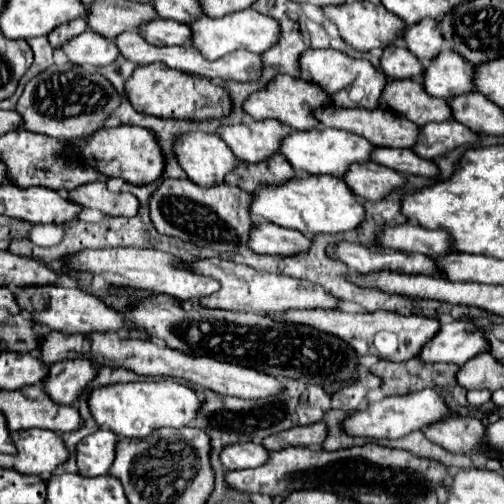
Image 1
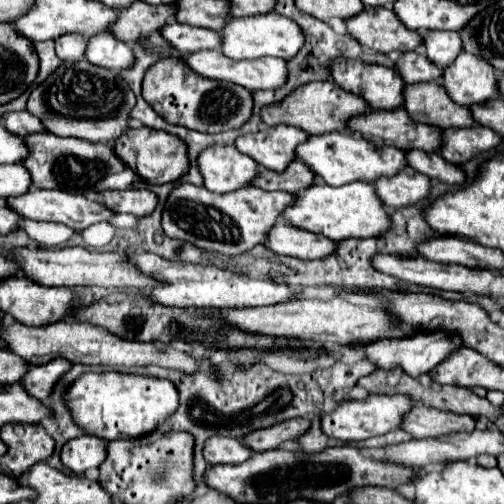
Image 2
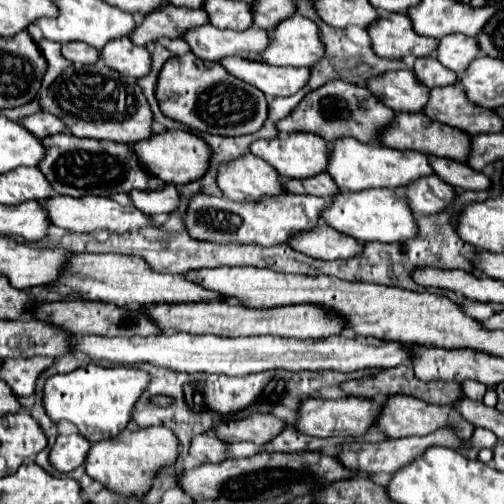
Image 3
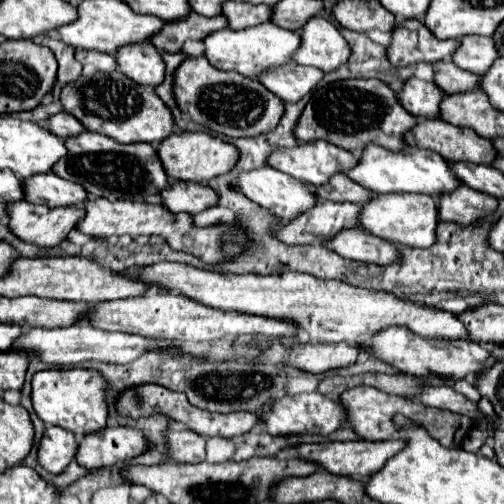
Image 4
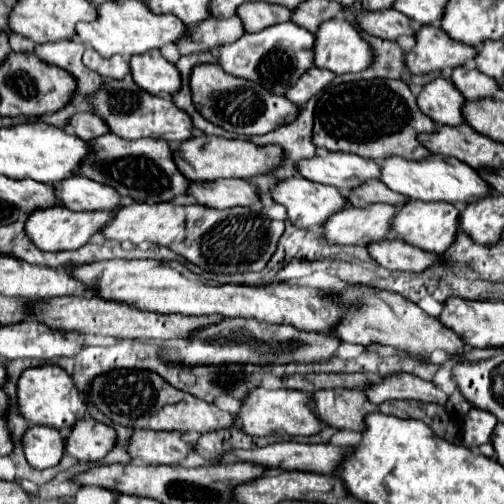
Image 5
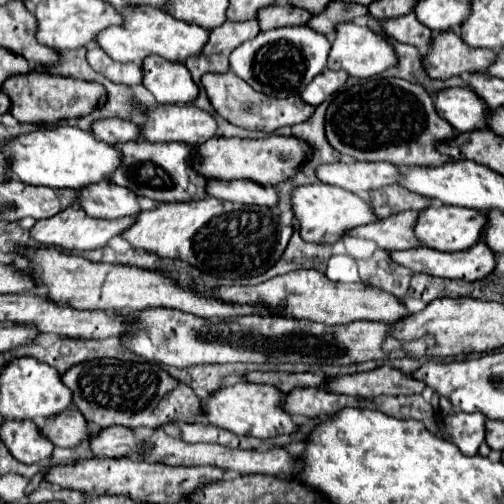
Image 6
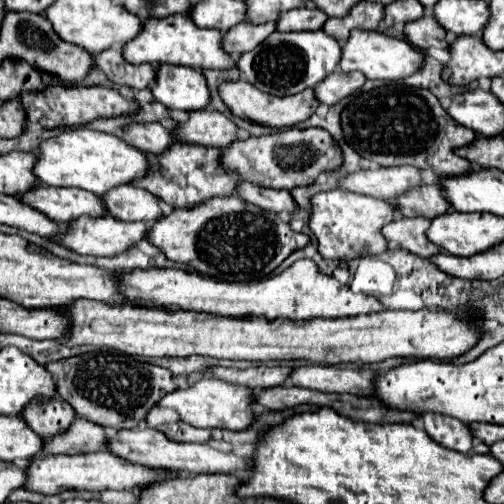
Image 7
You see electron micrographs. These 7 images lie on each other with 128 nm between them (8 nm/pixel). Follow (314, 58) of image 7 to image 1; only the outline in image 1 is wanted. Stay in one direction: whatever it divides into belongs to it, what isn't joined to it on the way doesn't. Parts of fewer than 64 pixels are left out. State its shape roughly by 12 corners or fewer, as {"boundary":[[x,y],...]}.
{"boundary":[[164,18],[144,24],[140,32],[154,46],[192,42],[188,24]]}

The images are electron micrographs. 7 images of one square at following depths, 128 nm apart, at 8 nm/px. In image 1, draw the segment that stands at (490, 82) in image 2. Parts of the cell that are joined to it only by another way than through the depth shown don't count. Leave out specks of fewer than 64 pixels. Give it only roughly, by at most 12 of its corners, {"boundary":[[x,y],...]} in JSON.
{"boundary":[[450,48],[426,66],[428,94],[452,100],[474,90],[474,64]]}

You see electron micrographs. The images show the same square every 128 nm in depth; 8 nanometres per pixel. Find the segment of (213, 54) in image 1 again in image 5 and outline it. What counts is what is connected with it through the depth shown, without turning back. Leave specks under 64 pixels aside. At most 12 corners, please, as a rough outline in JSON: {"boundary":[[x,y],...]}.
{"boundary":[[348,20],[318,28],[314,66],[366,70],[372,46]]}

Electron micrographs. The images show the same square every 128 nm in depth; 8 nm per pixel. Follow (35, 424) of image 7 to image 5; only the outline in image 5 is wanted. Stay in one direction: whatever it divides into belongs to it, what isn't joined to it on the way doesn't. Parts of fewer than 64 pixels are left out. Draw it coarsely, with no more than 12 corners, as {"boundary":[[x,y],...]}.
{"boundary":[[86,416],[66,436],[64,452],[100,460],[114,446],[112,426]]}

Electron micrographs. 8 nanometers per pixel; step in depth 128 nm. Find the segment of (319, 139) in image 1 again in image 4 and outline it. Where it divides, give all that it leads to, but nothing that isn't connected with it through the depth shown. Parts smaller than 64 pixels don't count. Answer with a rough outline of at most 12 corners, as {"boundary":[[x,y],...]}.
{"boundary":[[362,152],[348,178],[374,194],[462,186],[436,152]]}

